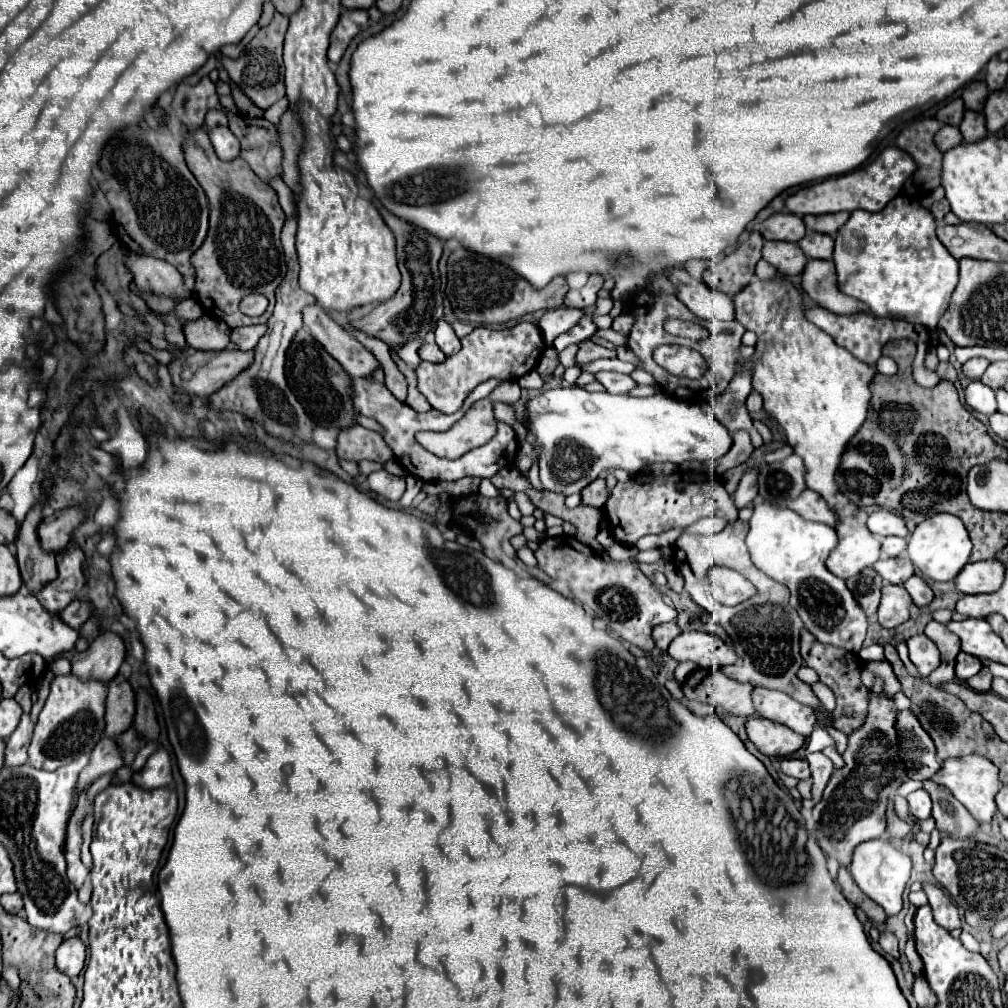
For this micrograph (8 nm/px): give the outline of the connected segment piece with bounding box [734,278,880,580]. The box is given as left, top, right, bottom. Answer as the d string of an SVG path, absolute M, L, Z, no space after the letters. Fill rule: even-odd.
M776 278L772 282L768 280L754 280L748 286L744 286L738 294L734 294L734 302L738 304L738 322L746 328L758 334L758 348L764 352L760 362L754 368L752 376L752 386L758 390L764 398L764 410L770 412L778 424L784 428L788 444L792 446L794 454L798 454L804 460L806 466L806 486L828 502L830 510L834 510L838 522L836 522L836 534L838 534L838 544L832 550L832 554L826 560L826 568L836 574L842 580L848 580L856 574L860 574L866 566L872 566L880 558L880 538L874 536L866 528L866 512L858 512L858 506L844 498L836 486L834 474L836 466L840 466L840 454L844 454L844 446L854 438L856 430L860 430L862 422L866 420L868 414L868 404L870 404L870 380L874 378L874 368L860 362L854 358L848 350L838 346L830 334L824 334L818 326L812 322L804 320L804 304L800 300L798 290L782 280Z

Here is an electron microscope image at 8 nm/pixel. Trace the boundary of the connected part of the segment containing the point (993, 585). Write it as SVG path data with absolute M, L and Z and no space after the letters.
M996 560L984 562L968 562L960 574L956 576L956 592L958 594L988 594L996 592L1004 582L1004 566Z

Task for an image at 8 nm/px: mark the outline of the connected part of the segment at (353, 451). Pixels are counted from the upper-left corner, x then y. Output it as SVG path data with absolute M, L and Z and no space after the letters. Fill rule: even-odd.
M358 424L340 430L338 434L338 446L336 446L338 458L344 460L374 460L374 462L388 462L392 460L390 448L384 444L382 436L374 430L362 428Z

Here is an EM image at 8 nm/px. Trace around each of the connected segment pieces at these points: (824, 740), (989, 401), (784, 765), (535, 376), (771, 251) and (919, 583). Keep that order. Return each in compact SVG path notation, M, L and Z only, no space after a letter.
M816 726L814 732L812 732L810 738L808 738L806 752L808 752L808 754L812 754L812 752L820 752L820 750L824 750L826 746L832 746L832 744L834 744L834 740L828 736L828 732L822 730L820 726Z
M972 380L966 386L966 402L972 410L980 412L980 414L994 414L996 412L996 398L994 398L994 390L988 388L986 384L982 384L980 380Z
M782 758L780 770L782 770L786 776L794 776L794 778L798 778L798 780L810 776L808 762L806 762L806 760L798 760L798 758Z
M532 370L532 372L524 374L522 378L518 378L518 384L522 388L542 388L544 386L544 380L540 378L540 374L536 370Z
M764 242L762 246L762 258L772 264L780 276L794 276L800 274L808 262L804 252L798 244L792 242Z
M910 576L906 582L904 582L904 588L908 590L908 594L912 596L912 602L916 606L928 606L934 598L930 586L920 578L920 576Z

